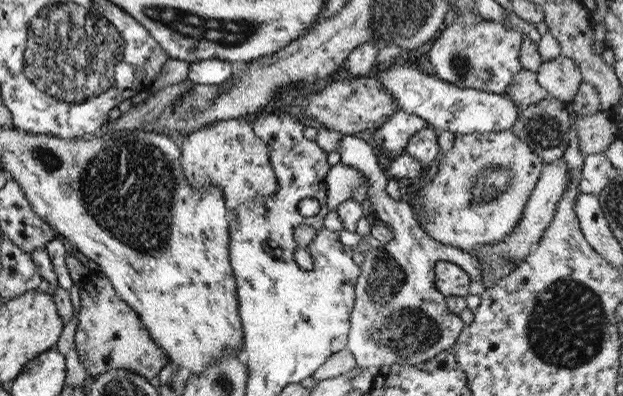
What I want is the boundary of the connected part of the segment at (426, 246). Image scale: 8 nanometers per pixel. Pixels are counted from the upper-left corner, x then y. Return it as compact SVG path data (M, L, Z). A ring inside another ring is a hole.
M344 135L338 145L339 163L355 168L363 174L368 185L366 193L368 202L372 206L373 217L382 222L393 232L392 238L386 244L380 244L378 248L369 248L364 253L362 263L359 265L360 274L357 278L354 292L355 299L349 314L348 337L346 337L345 349L354 358L358 368L367 368L375 371L382 366L416 366L420 362L430 360L436 354L448 350L454 345L456 337L462 331L463 323L447 309L445 297L436 290L433 266L436 261L446 261L460 266L469 276L469 280L479 282L481 268L479 262L473 256L472 250L464 252L455 246L446 246L430 238L417 223L415 212L408 202L392 199L386 193L384 187L387 178L378 167L378 161L372 151L372 147L358 135Z

